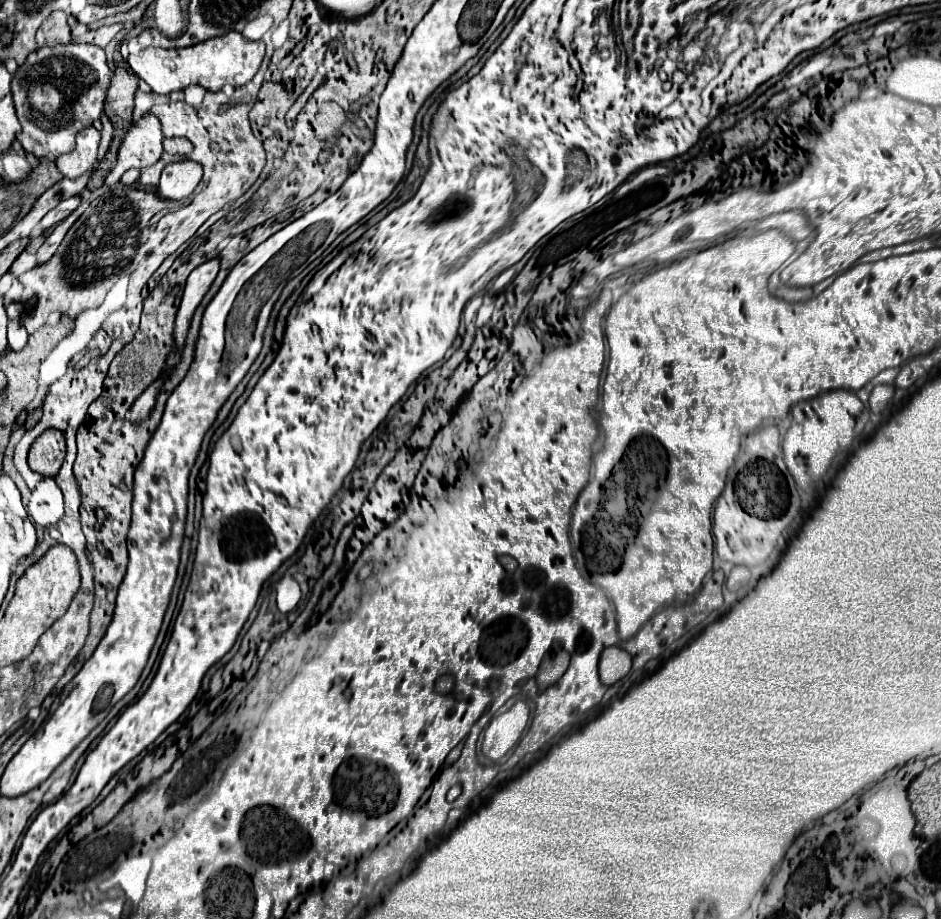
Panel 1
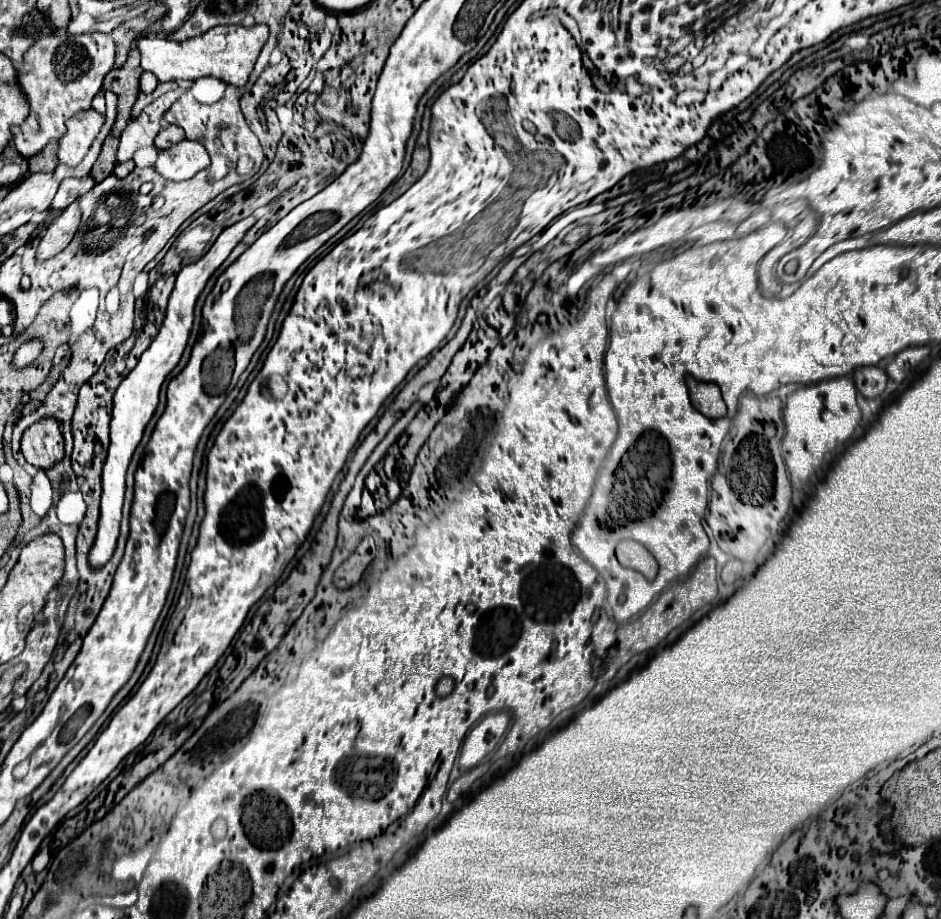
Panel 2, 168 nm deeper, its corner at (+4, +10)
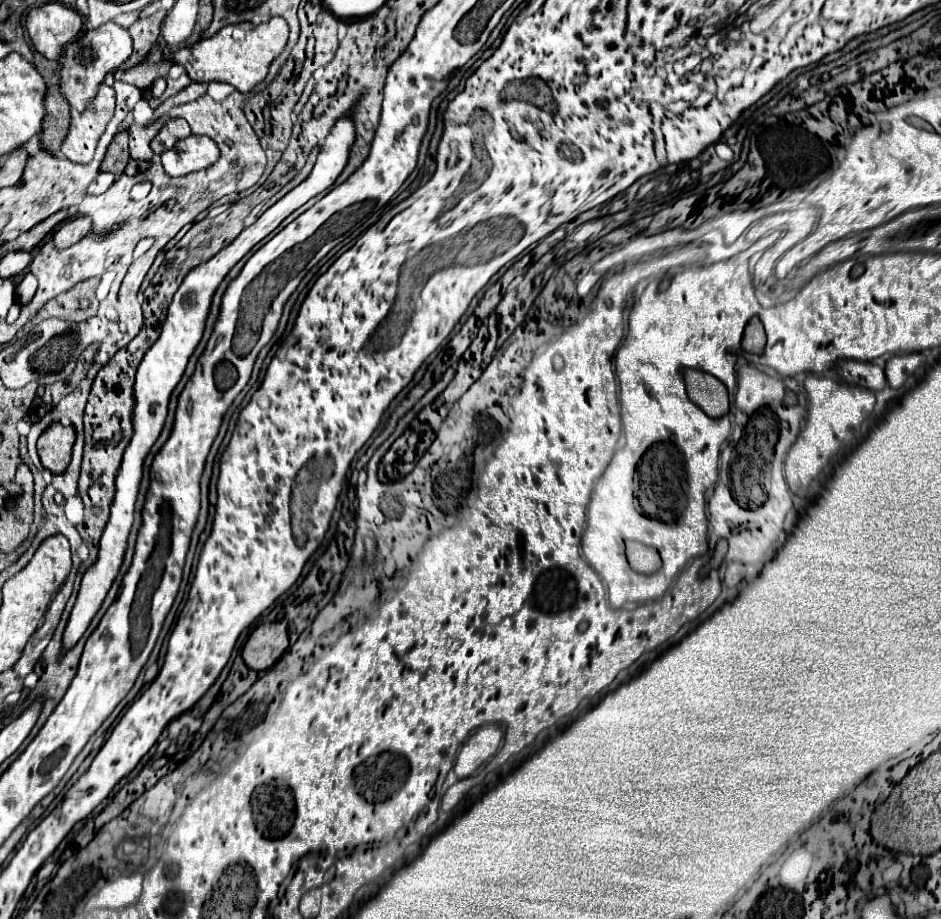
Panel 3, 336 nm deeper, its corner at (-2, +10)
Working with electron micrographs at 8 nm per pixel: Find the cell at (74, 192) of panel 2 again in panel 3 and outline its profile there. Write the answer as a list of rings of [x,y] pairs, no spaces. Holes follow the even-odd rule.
[[[100,172],[100,174],[96,176],[96,180],[90,184],[88,192],[90,192],[90,194],[104,194],[104,192],[114,184],[114,180],[116,180],[114,174],[104,174],[104,172]]]

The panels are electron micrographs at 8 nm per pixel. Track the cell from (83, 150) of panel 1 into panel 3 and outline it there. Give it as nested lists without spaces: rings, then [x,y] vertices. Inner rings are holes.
[[[100,84],[98,94],[92,98],[92,104],[84,112],[76,112],[74,108],[70,110],[70,128],[68,134],[60,146],[60,154],[66,158],[86,164],[92,160],[96,144],[112,118],[114,112],[114,88]]]

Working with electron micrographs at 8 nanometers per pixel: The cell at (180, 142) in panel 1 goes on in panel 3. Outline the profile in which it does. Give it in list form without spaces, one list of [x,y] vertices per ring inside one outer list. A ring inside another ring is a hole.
[[[170,118],[162,128],[160,128],[160,132],[154,136],[154,140],[150,142],[150,146],[152,146],[152,152],[154,154],[162,154],[162,152],[166,152],[168,148],[172,148],[178,140],[182,140],[182,138],[186,138],[186,136],[190,136],[192,132],[190,132],[190,126],[188,126],[188,122],[184,120],[184,118]]]

